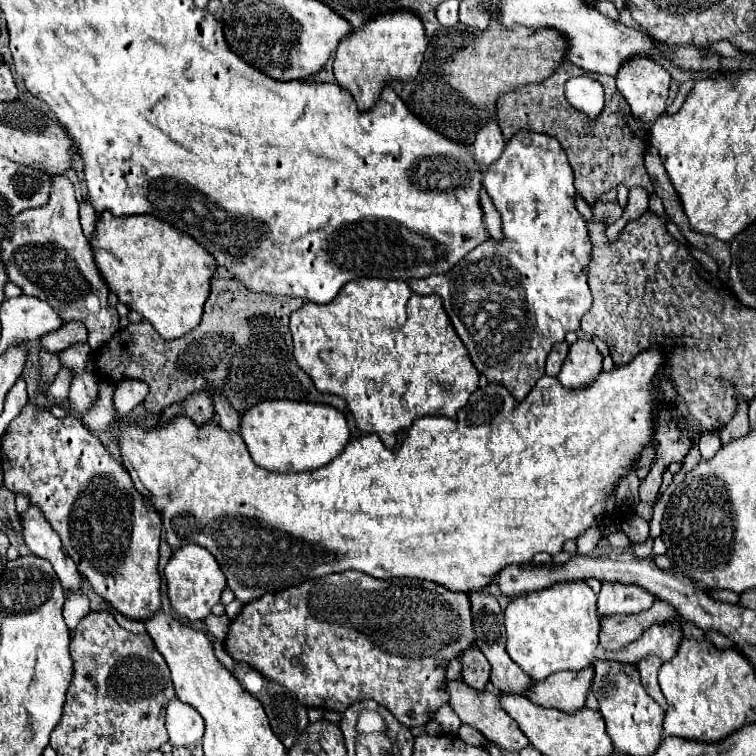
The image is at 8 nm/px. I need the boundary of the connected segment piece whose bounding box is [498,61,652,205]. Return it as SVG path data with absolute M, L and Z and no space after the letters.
M564 61L564 67L560 67L550 79L546 79L544 83L540 85L524 85L522 89L518 89L516 93L508 93L508 95L502 95L498 99L498 125L502 129L502 135L504 139L510 139L516 131L520 129L532 129L536 133L544 133L544 135L550 135L550 137L556 137L560 141L560 145L564 147L566 155L568 155L568 161L574 169L574 187L576 191L586 199L588 205L594 205L594 201L608 189L614 189L618 187L620 183L624 183L626 187L634 187L634 185L642 185L642 187L650 187L650 193L652 193L652 183L650 183L650 177L644 169L644 151L646 151L646 145L650 143L650 133L648 129L642 125L642 123L636 123L636 119L632 119L632 113L630 113L630 107L628 103L622 99L620 91L616 89L616 81L612 77L604 77L602 79L602 85L604 85L604 91L606 91L606 105L604 105L604 111L600 113L600 117L594 121L594 123L588 123L586 117L582 113L576 113L576 109L572 109L568 105L568 101L564 99L564 83L572 77L578 77L578 75L590 75L586 73L584 69L576 67L574 63L566 63Z

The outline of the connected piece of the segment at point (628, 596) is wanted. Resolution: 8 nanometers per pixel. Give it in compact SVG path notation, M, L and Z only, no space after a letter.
M604 581L598 595L598 613L600 617L610 617L618 613L640 613L652 607L654 601L656 597L650 591L644 591L640 585Z

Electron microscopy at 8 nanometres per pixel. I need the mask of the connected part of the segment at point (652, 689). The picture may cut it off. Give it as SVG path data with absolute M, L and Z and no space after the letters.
M642 659L642 661L638 663L638 673L640 673L640 681L642 681L646 693L666 711L666 709L668 709L668 707L666 707L666 699L664 699L660 687L658 687L658 679L656 679L660 665L662 665L660 659Z

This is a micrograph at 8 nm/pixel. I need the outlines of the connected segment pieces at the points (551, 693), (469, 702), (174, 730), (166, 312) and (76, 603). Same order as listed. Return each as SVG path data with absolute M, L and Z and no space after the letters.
M588 667L584 671L560 671L556 675L550 675L544 683L534 681L532 691L526 691L524 695L544 707L554 707L560 711L580 711L586 705L592 677L594 667Z
M448 681L448 693L450 693L450 707L452 707L452 709L456 711L456 715L462 719L462 723L468 723L468 725L476 727L488 741L492 741L492 743L498 745L500 749L518 753L520 749L524 749L524 747L530 745L530 741L526 739L526 735L518 729L516 721L500 707L500 701L498 701L496 695L492 695L492 693L488 693L488 691L476 693L476 691L472 691L470 687L466 687L464 681L460 681L460 683Z
M172 699L166 707L166 731L172 747L190 747L202 739L204 721L194 707Z
M102 211L90 237L96 267L108 289L146 319L164 339L178 339L200 323L216 263L190 235L152 215L114 217Z
M66 591L64 601L64 621L70 631L76 629L76 625L90 613L90 601L82 591Z

